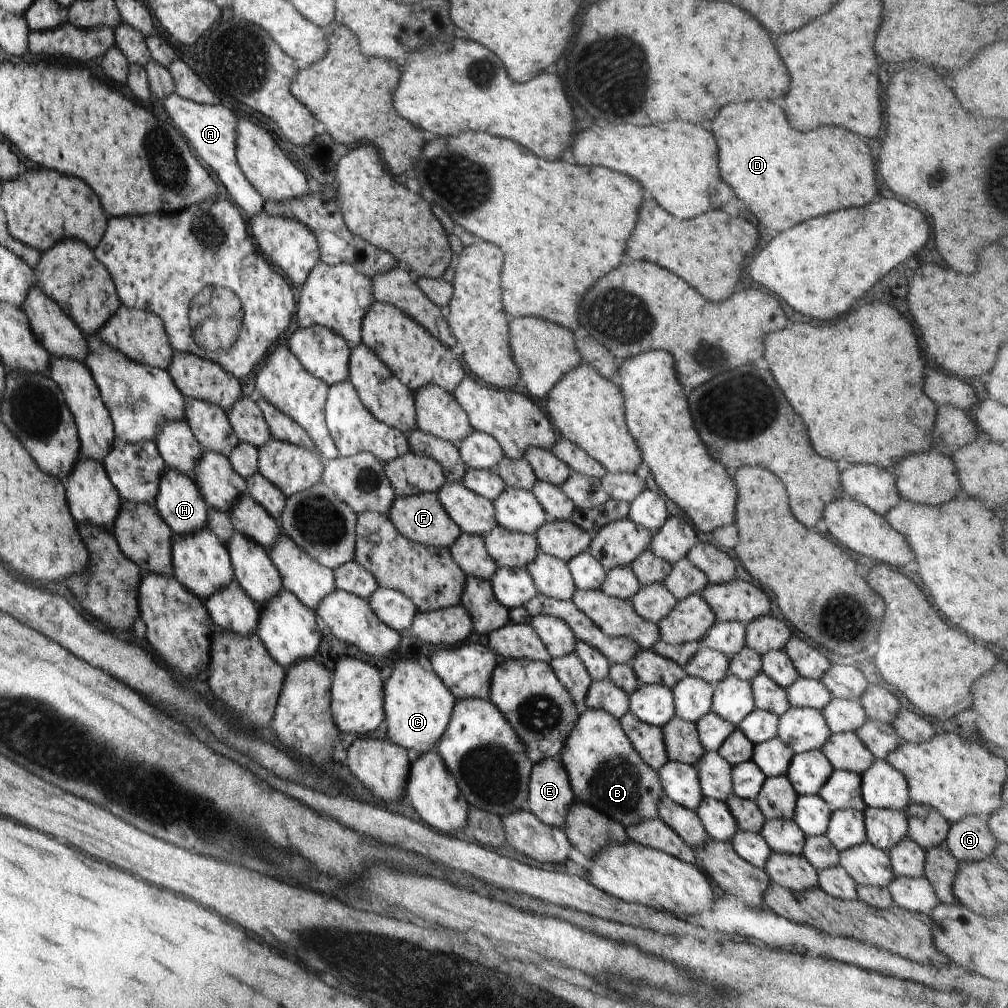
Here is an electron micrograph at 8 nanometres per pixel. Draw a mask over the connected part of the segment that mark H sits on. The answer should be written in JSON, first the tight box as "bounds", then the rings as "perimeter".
{"bounds":[154,465,208,537],"perimeter":[[[165,465],[154,507],[173,530],[174,537],[206,528],[208,505],[191,475],[179,473],[168,465]]]}

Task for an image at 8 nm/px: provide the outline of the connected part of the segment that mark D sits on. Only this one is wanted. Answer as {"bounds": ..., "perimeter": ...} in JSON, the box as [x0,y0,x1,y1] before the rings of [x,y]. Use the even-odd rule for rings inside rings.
{"bounds":[712,102,878,232],"perimeter":[[[752,102],[746,106],[724,106],[712,120],[712,134],[720,148],[720,170],[724,172],[720,176],[756,218],[774,232],[788,230],[798,222],[832,210],[866,206],[876,196],[878,186],[870,148],[860,136],[844,128],[822,126],[804,136],[788,124],[786,114],[776,104]],[[828,148],[830,154],[840,156],[834,164],[828,158],[824,160]]]}

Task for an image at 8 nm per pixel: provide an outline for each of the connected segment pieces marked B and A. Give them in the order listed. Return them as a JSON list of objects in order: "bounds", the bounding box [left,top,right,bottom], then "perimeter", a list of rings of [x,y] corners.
[{"bounds":[558,707,664,828],"perimeter":[[[587,707],[578,717],[565,745],[561,748],[558,758],[568,773],[576,801],[590,805],[599,813],[619,822],[624,828],[637,825],[640,821],[659,818],[657,804],[661,794],[664,793],[660,777],[640,758],[627,734],[622,730],[620,721],[609,712]]]},{"bounds":[163,91,265,218],"perimeter":[[[176,91],[170,93],[163,102],[166,112],[173,124],[181,132],[186,142],[194,153],[200,156],[200,160],[206,162],[218,176],[218,180],[224,184],[234,204],[244,210],[249,218],[258,214],[264,206],[265,198],[252,186],[252,183],[244,176],[236,156],[237,118],[220,105],[201,105],[197,102],[182,98]]]}]

